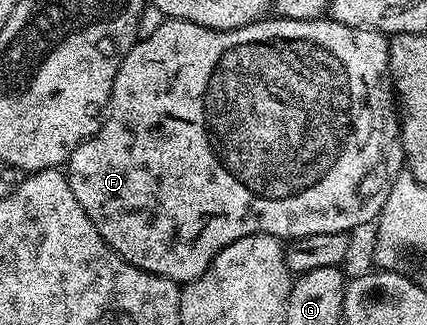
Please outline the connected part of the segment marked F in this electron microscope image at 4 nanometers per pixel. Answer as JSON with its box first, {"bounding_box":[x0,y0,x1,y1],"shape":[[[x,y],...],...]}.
{"bounding_box":[64,16,404,283],"shape":[[[275,16],[273,18],[274,21],[270,20],[253,21],[251,25],[245,25],[239,29],[209,29],[208,27],[200,27],[196,23],[167,19],[154,34],[135,41],[133,47],[128,51],[124,63],[120,63],[120,71],[116,71],[110,104],[105,110],[104,120],[99,124],[98,130],[87,141],[81,141],[76,147],[76,151],[72,151],[69,161],[64,166],[64,172],[68,183],[72,187],[72,195],[76,195],[77,201],[80,202],[80,207],[84,207],[84,215],[88,215],[88,219],[92,219],[92,224],[96,226],[96,231],[100,231],[104,243],[108,243],[108,247],[112,247],[112,251],[119,253],[128,263],[132,263],[149,273],[155,273],[161,277],[185,283],[187,281],[195,281],[210,266],[211,259],[220,251],[224,251],[224,247],[228,247],[228,243],[236,243],[236,239],[244,239],[248,235],[267,233],[279,239],[293,239],[295,237],[303,237],[304,235],[350,233],[355,231],[354,229],[360,228],[361,225],[368,224],[369,221],[370,224],[377,222],[384,203],[390,194],[390,184],[404,169],[402,130],[398,128],[398,110],[390,80],[387,34],[368,31],[360,27],[348,27],[344,23],[336,23],[329,19],[297,21],[296,19]]]}

